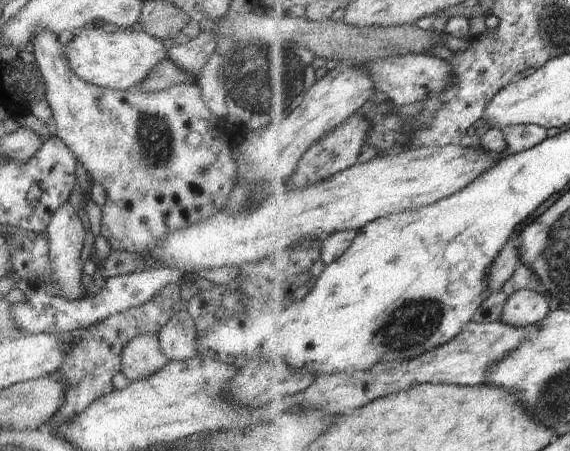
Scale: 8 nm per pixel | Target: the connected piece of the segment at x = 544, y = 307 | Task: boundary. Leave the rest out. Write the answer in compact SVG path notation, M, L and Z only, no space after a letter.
M517 291L507 300L500 321L515 327L533 326L548 316L552 305L547 294Z

